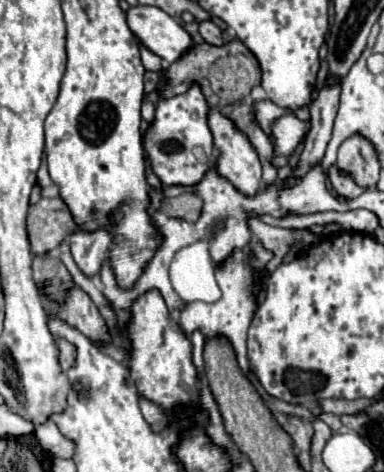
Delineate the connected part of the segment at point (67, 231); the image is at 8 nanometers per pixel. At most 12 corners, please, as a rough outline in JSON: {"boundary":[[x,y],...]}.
{"boundary":[[60,196],[30,206],[32,254],[56,250],[80,228]]}

